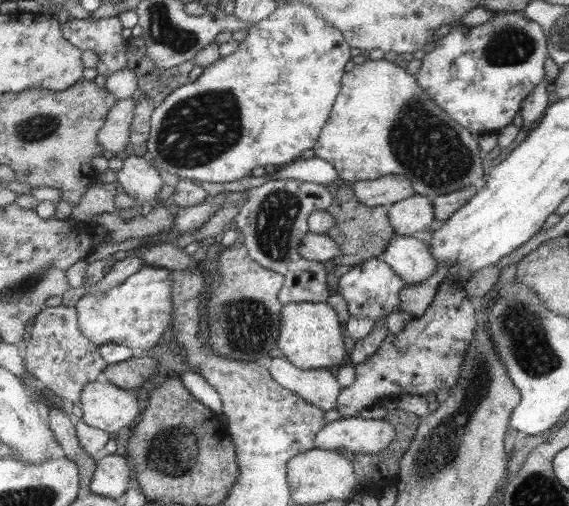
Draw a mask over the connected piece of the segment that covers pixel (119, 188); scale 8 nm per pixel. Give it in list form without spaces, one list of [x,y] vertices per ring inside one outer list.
[[[95,182],[86,188],[80,204],[73,208],[71,218],[81,222],[89,221],[95,214],[115,212],[115,198],[124,194],[124,187],[118,182]]]

